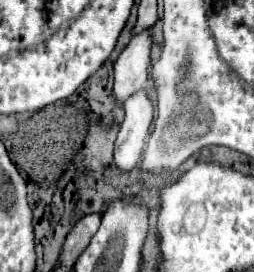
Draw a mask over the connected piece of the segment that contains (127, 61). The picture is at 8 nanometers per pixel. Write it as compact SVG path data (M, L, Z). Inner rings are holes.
M144 29L140 35L134 35L126 49L120 53L114 63L114 97L124 101L138 89L142 89L148 81L150 71L150 49L152 49L154 33L152 29Z

